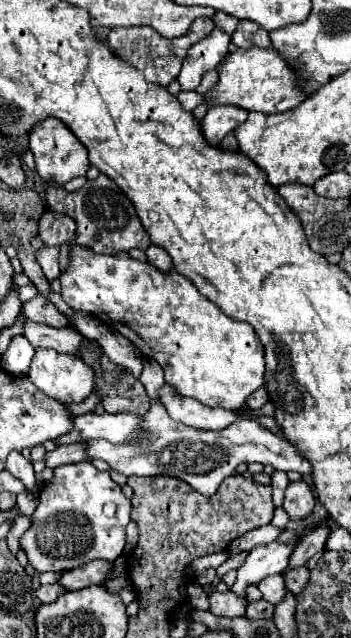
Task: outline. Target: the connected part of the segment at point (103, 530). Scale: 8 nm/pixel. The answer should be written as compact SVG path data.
M90 462L66 464L56 468L54 480L40 490L40 504L32 514L34 524L20 536L20 548L26 552L30 566L36 572L62 572L84 566L92 560L116 560L124 550L124 528L130 522L130 500L122 494L120 486L108 472L96 470Z

